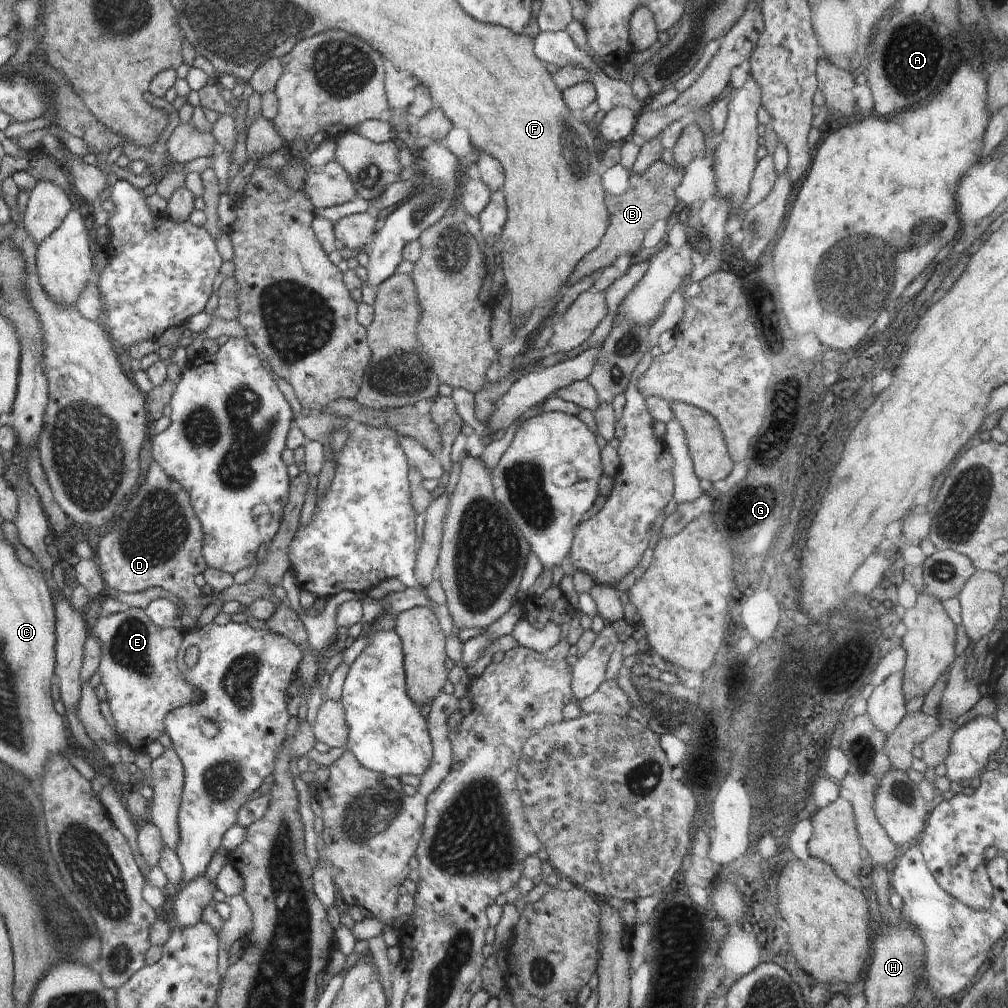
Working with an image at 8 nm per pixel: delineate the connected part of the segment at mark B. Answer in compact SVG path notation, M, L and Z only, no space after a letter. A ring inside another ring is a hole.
M660 160L651 164L643 173L632 172L628 188L621 195L614 196L605 192L605 203L609 214L606 234L601 238L600 244L578 262L566 285L582 281L585 277L599 275L606 266L614 266L613 262L618 257L636 255L636 252L643 247L642 240L646 232L658 220L667 220L674 206L678 204L674 189L680 184L683 175L684 171L674 170Z

